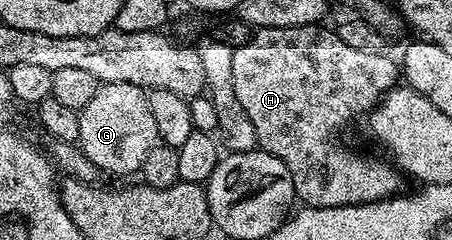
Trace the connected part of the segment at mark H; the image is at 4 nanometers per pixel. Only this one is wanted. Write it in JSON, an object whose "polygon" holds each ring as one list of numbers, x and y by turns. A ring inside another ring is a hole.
{"polygon":[[321,23,292,26,291,28,260,28,253,33,252,38,244,46,234,49,232,58,232,82,236,82,236,98,240,98,240,106,245,120,252,122,256,130,258,148,272,154,288,166,288,174,292,174,292,186,295,197,307,208,335,208,336,206,352,206,353,204,374,204,378,200,386,200,390,196,397,196,403,191,403,173,394,167,393,163,382,160,369,160,366,156,357,156,350,148,345,148,338,141,338,135,353,122,357,116,365,117,370,109,395,87,400,80,400,64,397,59,385,56,382,50,356,49,342,42,334,30,322,28]]}

